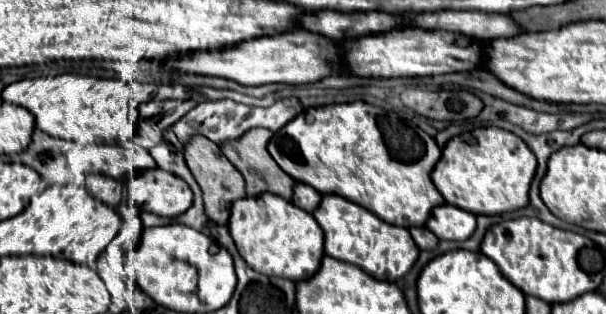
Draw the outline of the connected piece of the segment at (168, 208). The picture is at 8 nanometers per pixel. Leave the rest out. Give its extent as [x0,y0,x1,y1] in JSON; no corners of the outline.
[127,168,193,216]

